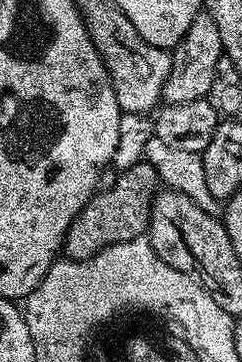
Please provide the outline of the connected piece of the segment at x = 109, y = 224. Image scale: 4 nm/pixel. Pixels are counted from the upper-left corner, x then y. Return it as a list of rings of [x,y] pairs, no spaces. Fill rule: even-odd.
[[[139,162],[115,176],[114,185],[95,191],[80,214],[70,223],[70,229],[64,237],[64,252],[69,259],[86,260],[113,244],[137,240],[149,229],[150,207],[160,188],[156,170],[147,162]]]

